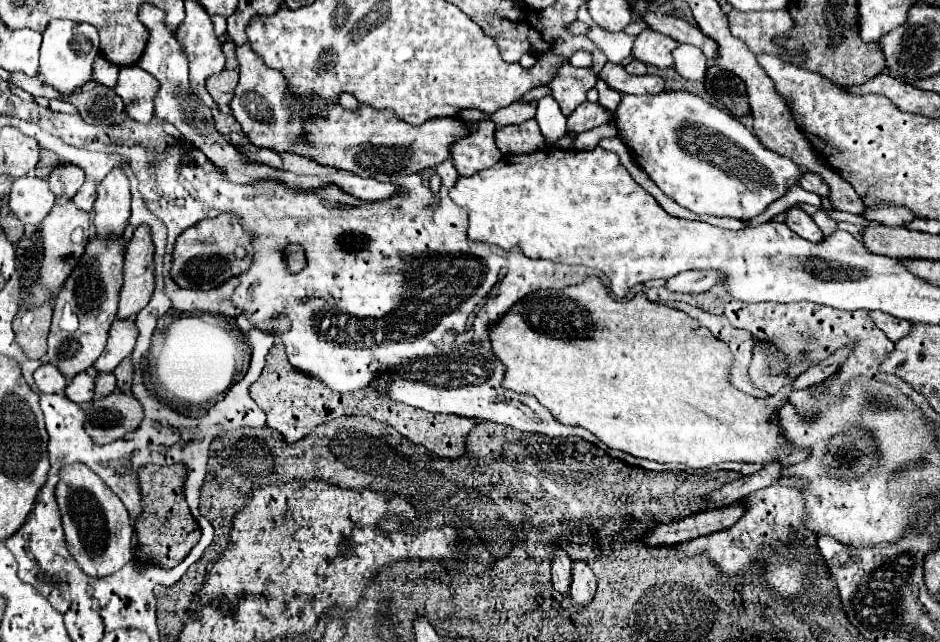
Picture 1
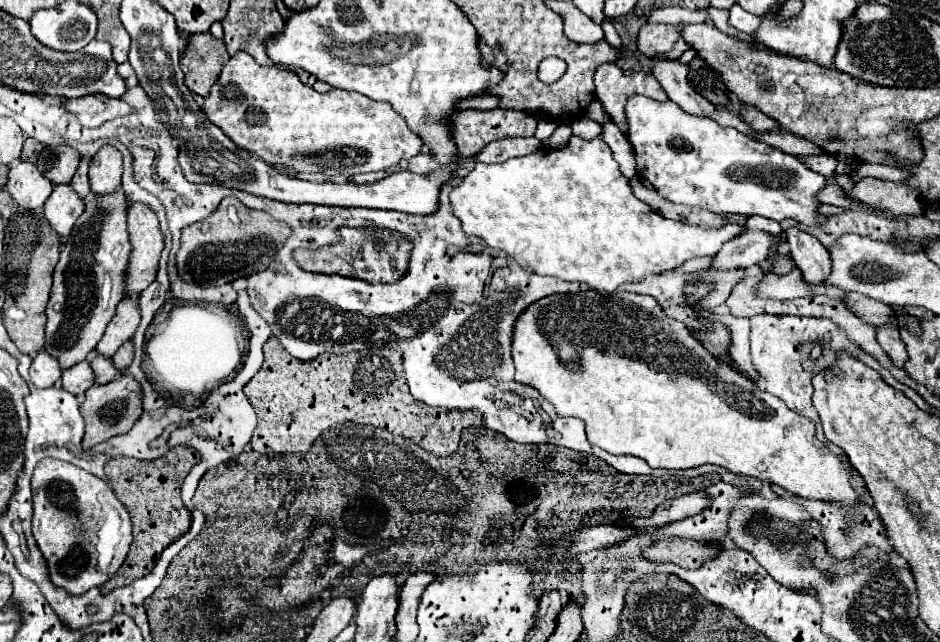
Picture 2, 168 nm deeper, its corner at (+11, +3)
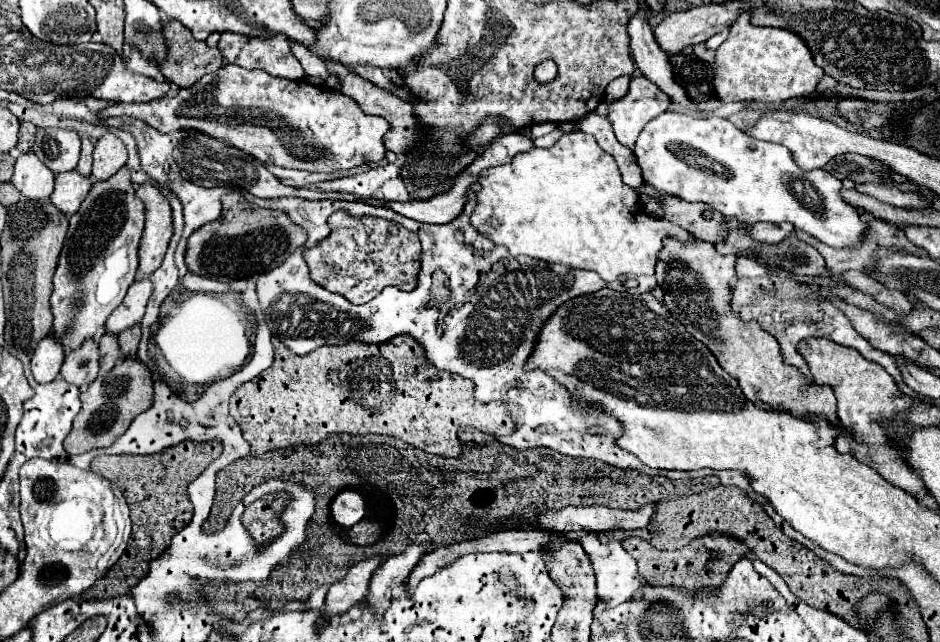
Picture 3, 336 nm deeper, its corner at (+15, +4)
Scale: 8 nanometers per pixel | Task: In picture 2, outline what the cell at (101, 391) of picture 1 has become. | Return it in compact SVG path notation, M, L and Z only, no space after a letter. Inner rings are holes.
M97 356L93 362L93 372L95 372L95 382L97 384L105 384L105 382L111 382L115 376L117 376L117 370L113 366L113 362L109 358L103 358L103 356Z

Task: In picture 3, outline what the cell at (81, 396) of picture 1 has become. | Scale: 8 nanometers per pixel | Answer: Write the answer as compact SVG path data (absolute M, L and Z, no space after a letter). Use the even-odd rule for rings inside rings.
M93 339L85 341L79 349L73 349L65 355L65 361L61 365L61 377L73 385L77 385L81 391L95 381L99 371L99 347Z

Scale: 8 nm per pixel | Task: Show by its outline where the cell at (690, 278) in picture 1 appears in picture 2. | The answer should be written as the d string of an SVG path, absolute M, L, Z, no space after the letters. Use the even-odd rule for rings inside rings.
M751 216L745 224L745 232L719 250L709 270L739 270L763 262L771 246L771 234L781 234L779 222Z

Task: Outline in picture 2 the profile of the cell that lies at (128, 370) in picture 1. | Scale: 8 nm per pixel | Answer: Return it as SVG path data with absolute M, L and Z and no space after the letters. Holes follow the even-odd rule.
M127 340L127 342L121 344L121 348L113 354L113 364L115 364L115 368L117 368L119 372L127 372L131 360L133 360L133 344L131 344L131 340Z

